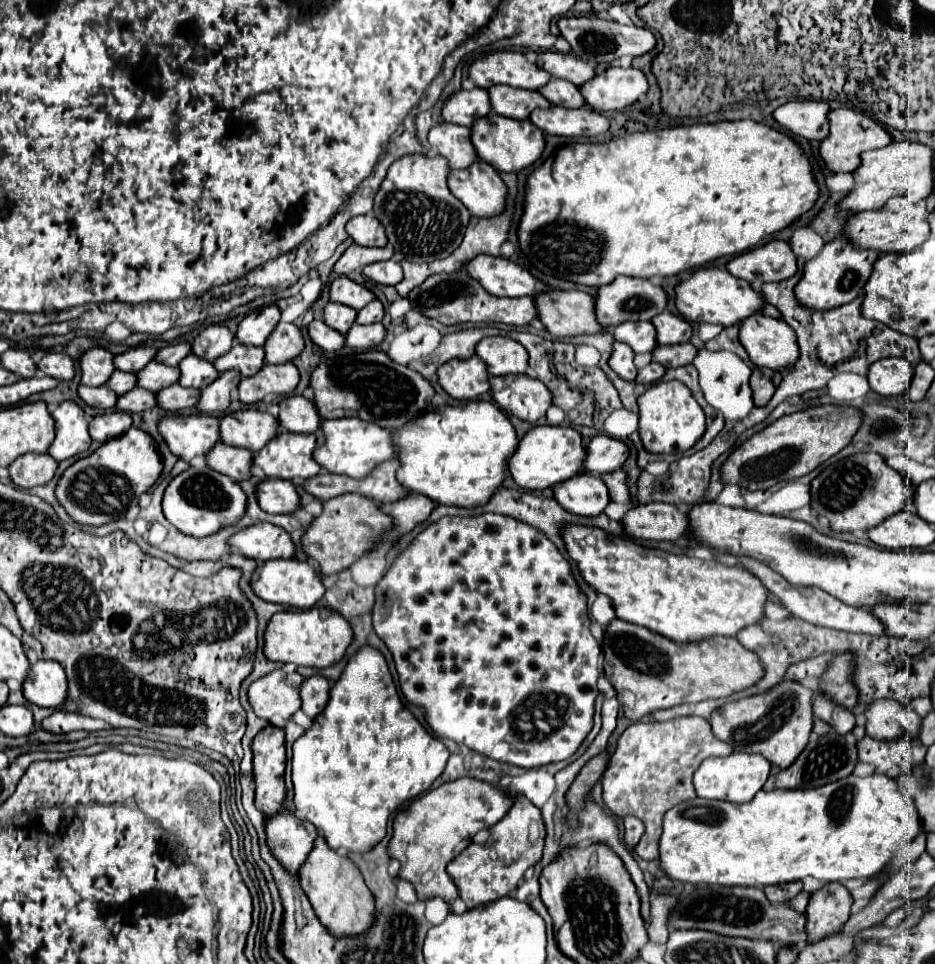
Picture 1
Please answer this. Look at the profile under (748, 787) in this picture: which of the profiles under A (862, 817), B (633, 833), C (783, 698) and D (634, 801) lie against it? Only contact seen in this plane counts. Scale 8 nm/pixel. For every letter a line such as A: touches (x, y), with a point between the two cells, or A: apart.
A: touches (729, 801)
B: apart
C: touches (755, 753)
D: touches (700, 764)

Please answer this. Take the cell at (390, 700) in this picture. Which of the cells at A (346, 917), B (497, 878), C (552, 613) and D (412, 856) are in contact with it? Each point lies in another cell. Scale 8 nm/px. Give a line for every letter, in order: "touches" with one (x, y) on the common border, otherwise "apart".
A: touches (332, 847)
B: apart
C: touches (401, 695)
D: touches (416, 797)

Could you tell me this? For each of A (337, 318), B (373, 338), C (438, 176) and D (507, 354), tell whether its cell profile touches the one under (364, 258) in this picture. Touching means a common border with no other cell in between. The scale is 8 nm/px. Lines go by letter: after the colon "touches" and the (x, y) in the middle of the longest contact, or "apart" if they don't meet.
A: apart
B: apart
C: touches (392, 248)
D: apart

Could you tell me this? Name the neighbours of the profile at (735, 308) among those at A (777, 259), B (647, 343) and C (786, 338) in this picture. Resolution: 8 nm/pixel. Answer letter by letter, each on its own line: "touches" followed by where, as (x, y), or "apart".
A: touches (736, 276)
B: apart
C: touches (749, 317)

